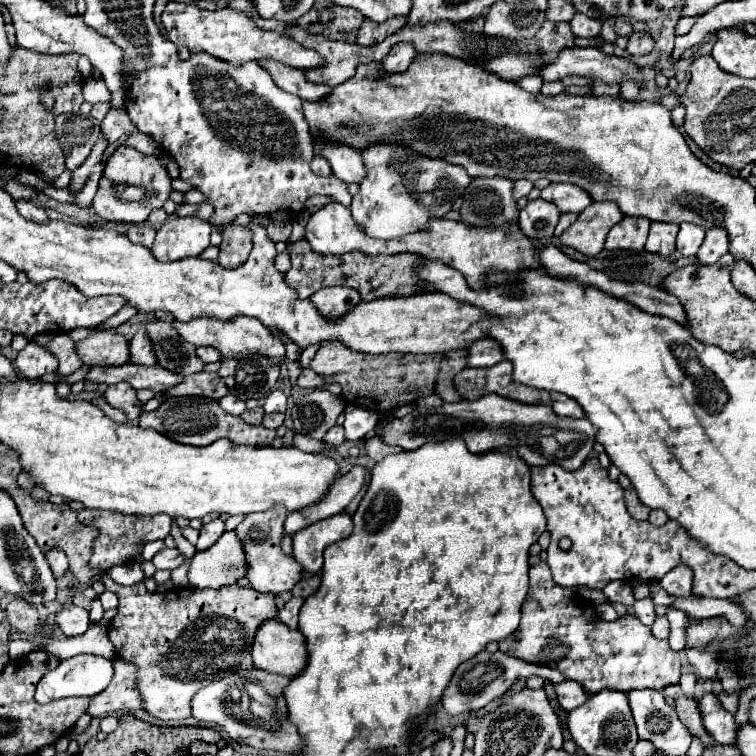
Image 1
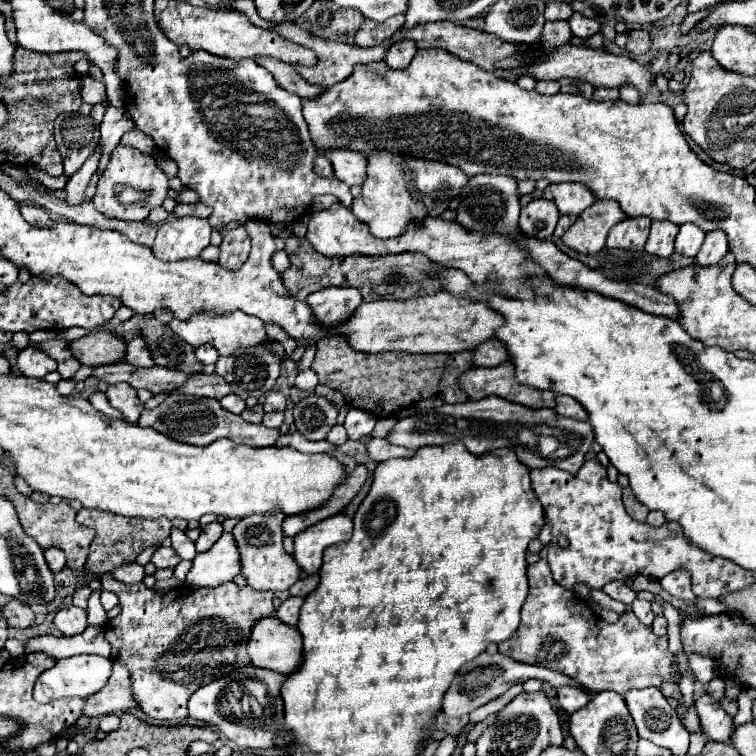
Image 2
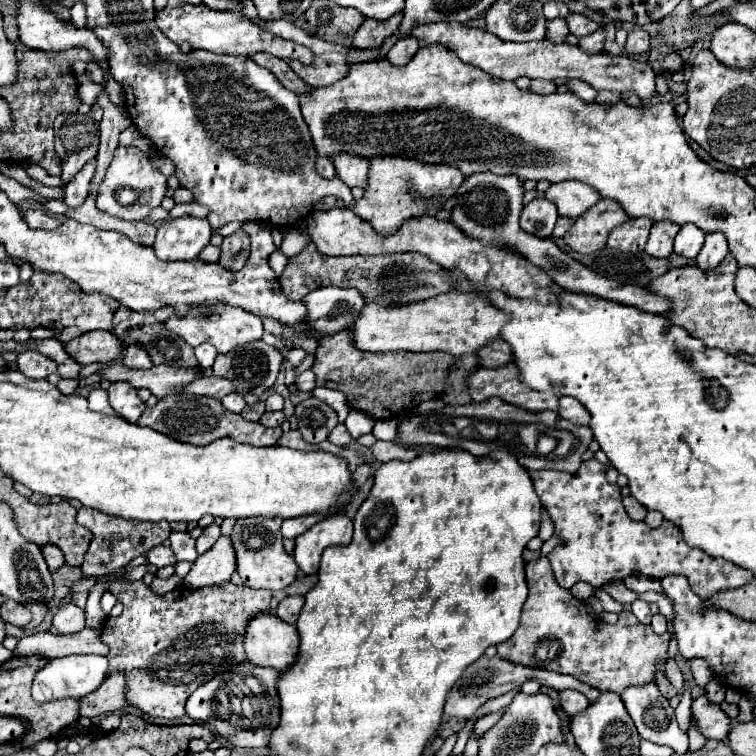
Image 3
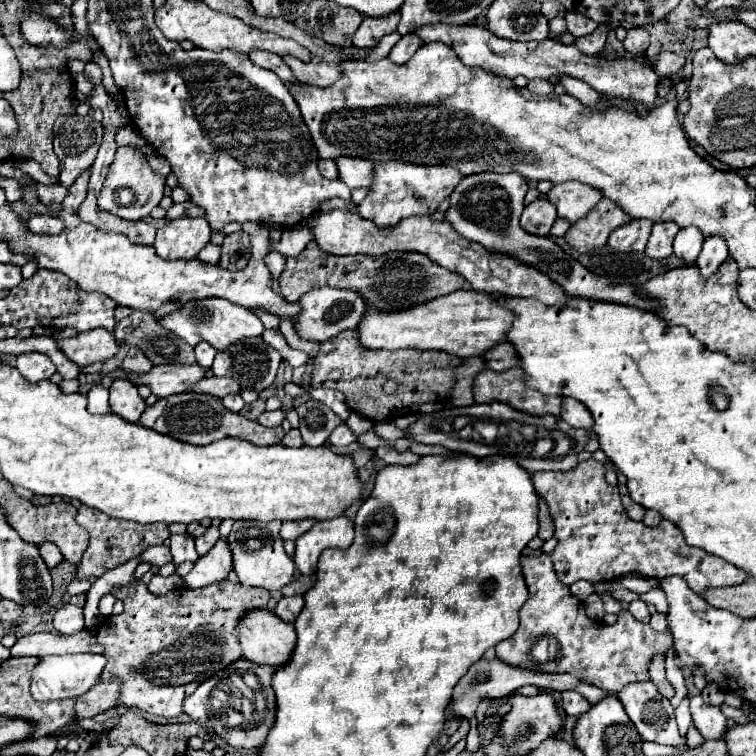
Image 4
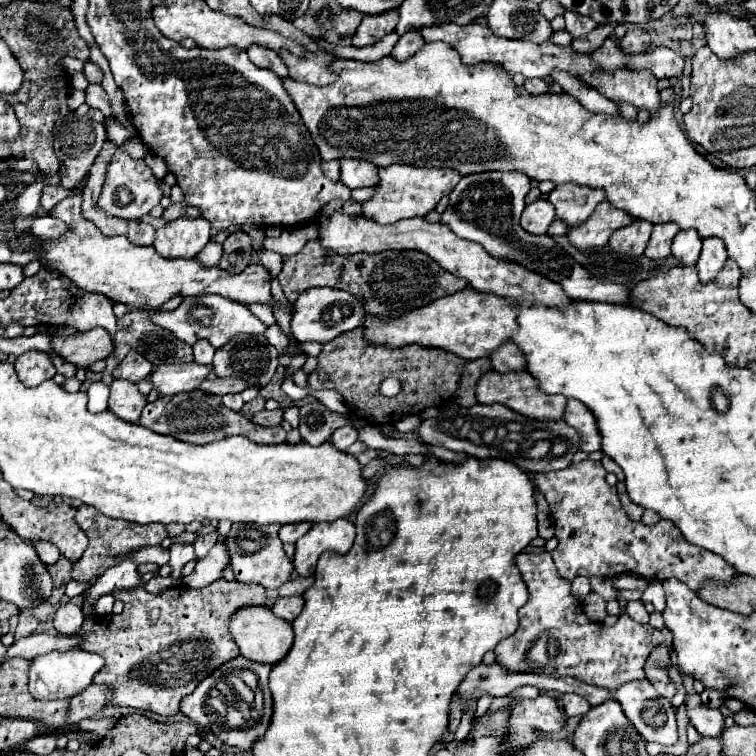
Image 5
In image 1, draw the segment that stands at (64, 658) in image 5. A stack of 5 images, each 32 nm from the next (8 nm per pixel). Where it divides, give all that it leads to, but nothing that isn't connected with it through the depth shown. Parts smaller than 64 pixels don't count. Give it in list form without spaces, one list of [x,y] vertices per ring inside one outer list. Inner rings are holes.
[[[78,654],[68,660],[62,660],[54,670],[44,676],[38,686],[36,686],[36,700],[40,704],[60,700],[60,698],[70,698],[70,696],[96,696],[104,692],[104,688],[110,684],[114,676],[114,666],[112,660],[106,660],[102,656],[92,656],[92,654]]]

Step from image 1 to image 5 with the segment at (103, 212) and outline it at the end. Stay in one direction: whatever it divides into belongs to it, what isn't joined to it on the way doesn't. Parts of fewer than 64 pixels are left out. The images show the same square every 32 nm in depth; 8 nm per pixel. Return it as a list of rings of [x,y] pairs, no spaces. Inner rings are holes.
[[[118,148],[114,154],[114,160],[108,166],[102,194],[98,198],[98,206],[112,216],[118,216],[124,220],[140,220],[160,202],[160,198],[162,198],[160,184],[162,184],[162,180],[158,180],[152,174],[152,170],[146,166],[144,160],[136,160],[122,148]]]

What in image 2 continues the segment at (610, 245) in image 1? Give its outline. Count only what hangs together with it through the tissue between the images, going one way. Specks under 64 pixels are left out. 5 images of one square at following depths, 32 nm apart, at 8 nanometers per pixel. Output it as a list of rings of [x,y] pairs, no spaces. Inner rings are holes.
[[[626,218],[620,224],[616,224],[606,240],[606,248],[620,248],[620,250],[644,250],[648,230],[650,230],[648,218]]]

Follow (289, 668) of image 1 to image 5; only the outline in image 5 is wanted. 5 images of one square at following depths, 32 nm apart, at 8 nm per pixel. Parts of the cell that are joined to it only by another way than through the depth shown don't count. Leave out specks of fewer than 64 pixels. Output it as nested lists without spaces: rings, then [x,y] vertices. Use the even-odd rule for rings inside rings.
[[[252,606],[252,608],[238,610],[230,620],[230,632],[232,632],[232,638],[236,640],[236,644],[240,646],[240,652],[244,658],[248,658],[252,662],[260,662],[260,664],[270,664],[270,666],[284,660],[284,656],[288,654],[288,648],[292,648],[292,640],[294,640],[292,624],[276,618],[272,614],[272,610],[266,606],[256,606],[256,608]]]

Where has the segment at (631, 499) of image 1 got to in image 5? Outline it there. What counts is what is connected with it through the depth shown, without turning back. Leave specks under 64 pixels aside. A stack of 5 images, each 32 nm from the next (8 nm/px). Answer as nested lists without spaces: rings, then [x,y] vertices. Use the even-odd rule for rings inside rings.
[[[618,482],[618,486],[616,486],[616,488],[618,488],[618,496],[620,496],[620,502],[622,502],[622,506],[624,506],[626,514],[628,514],[632,520],[640,520],[640,518],[642,518],[642,514],[644,514],[644,510],[628,498],[626,486],[624,486],[622,482]]]

